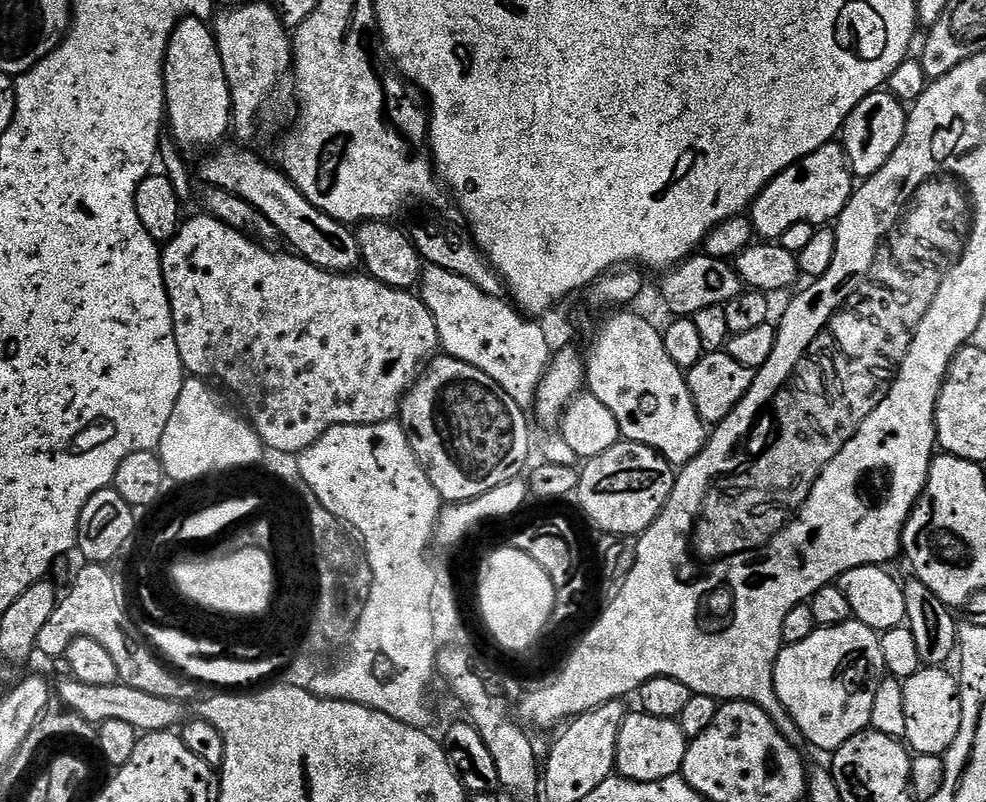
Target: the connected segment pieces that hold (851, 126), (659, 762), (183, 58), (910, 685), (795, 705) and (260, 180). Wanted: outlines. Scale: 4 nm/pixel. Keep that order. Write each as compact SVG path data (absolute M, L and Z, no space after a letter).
M887 90L871 92L862 102L858 102L858 106L854 106L842 129L844 152L848 156L848 166L852 169L853 177L867 178L878 174L878 170L890 162L890 154L894 154L902 142L907 121L905 105L894 99Z
M643 710L629 711L628 717L622 722L622 730L618 730L618 750L616 751L616 772L625 780L642 782L658 782L662 778L681 775L683 759L686 758L690 737L682 734L679 719L652 717Z
M189 18L174 30L164 59L164 103L167 127L170 132L172 128L172 136L181 144L181 149L212 150L227 132L229 135L232 124L230 86L226 82L222 54L218 54L216 33L205 21Z
M921 666L918 674L903 681L906 694L906 734L907 747L915 755L934 754L943 756L950 750L958 730L962 730L962 698L960 681L948 673L944 666Z
M853 618L833 628L817 627L810 638L781 648L774 666L774 686L805 741L832 754L869 727L874 694L885 675L880 633Z
M240 146L240 149L224 147L217 147L211 154L205 155L208 157L205 158L204 165L200 168L200 176L206 183L213 184L214 187L221 188L224 192L233 192L234 195L241 196L250 207L257 208L288 239L288 244L292 247L289 249L302 259L309 260L314 266L327 272L345 274L361 267L360 247L356 241L355 231L349 225L343 224L341 220L330 218L330 214L318 210L318 206L311 204L302 194L302 190L298 190L298 186L294 186L294 182L285 176L279 167L271 168L266 161L259 160L258 157L247 152L244 149L247 147Z

